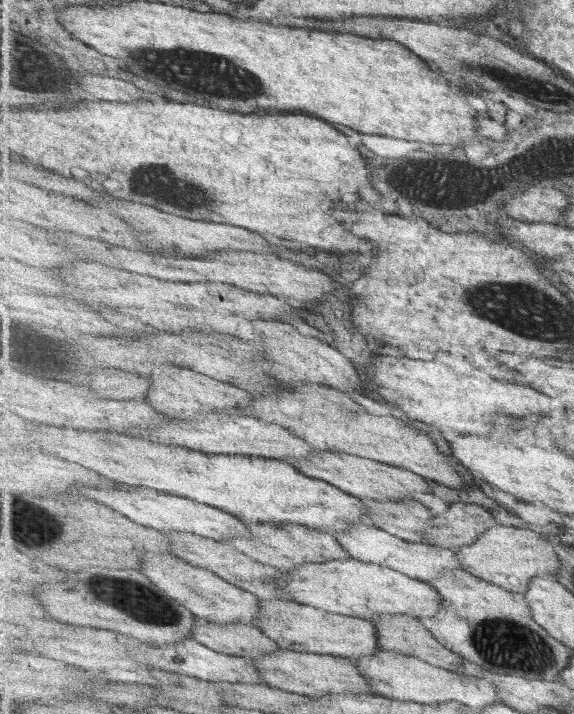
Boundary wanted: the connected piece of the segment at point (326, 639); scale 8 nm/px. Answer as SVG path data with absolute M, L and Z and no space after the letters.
M285 598L259 599L259 614L254 620L254 625L265 636L275 639L282 650L329 654L355 660L371 656L381 648L378 628L373 620L335 614Z

